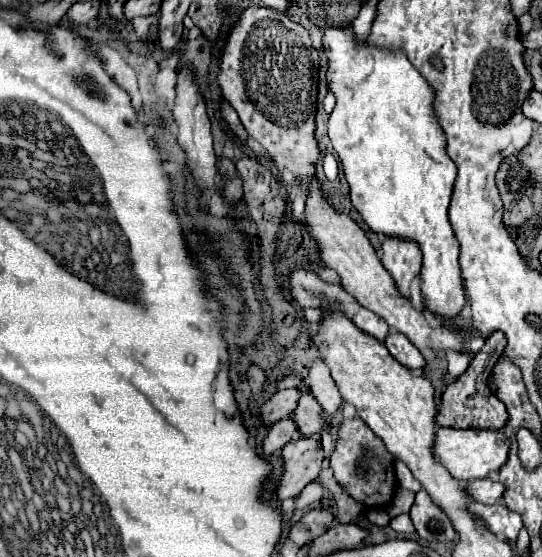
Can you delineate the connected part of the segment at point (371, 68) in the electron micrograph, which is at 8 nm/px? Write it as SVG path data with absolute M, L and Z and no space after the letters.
M324 29L324 47L328 55L328 87L336 95L336 107L328 123L328 137L342 161L342 169L350 187L350 201L372 233L400 239L382 241L382 265L392 275L400 295L406 299L410 297L410 283L420 271L424 309L442 319L454 319L466 305L460 243L456 241L448 221L456 165L446 155L444 133L436 125L432 113L432 89L404 57L404 53L388 53L384 49L366 47L364 43L354 45L354 35L350 29Z

